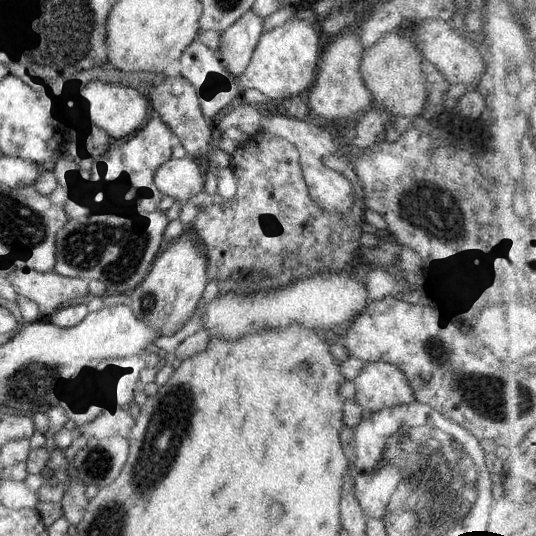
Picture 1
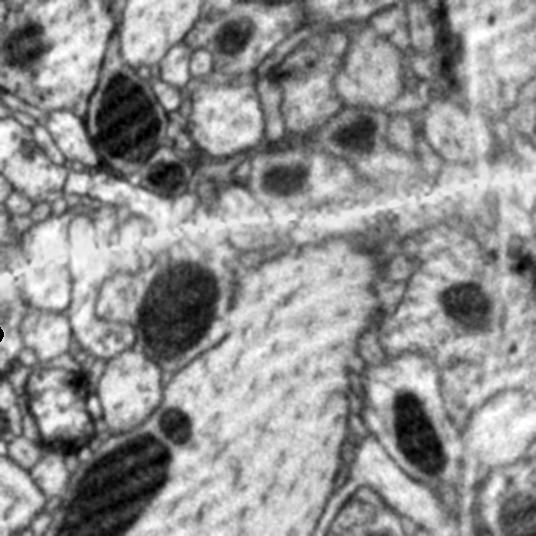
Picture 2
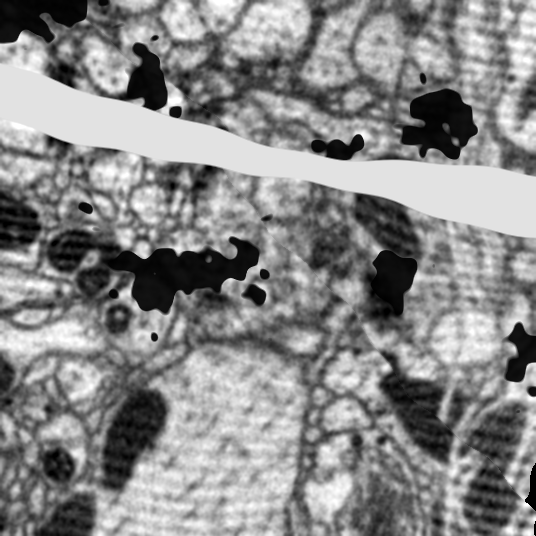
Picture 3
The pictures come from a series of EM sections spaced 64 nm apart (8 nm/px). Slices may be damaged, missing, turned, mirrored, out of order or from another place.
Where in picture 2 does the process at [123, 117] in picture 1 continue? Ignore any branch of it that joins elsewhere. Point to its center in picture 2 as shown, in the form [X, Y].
[68, 130]

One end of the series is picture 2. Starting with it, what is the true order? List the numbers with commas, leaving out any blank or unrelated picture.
2, 3, 1

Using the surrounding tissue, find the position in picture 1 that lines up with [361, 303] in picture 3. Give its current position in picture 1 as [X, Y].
[412, 289]

